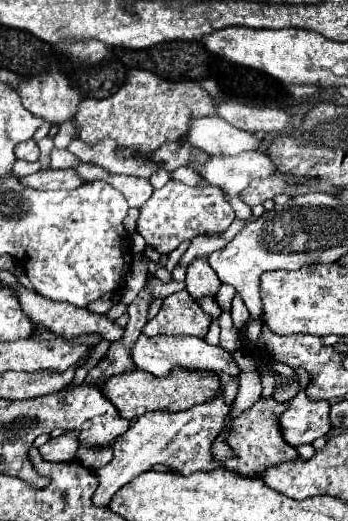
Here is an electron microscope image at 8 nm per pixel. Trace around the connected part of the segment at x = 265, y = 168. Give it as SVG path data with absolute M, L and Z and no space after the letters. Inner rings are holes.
M241 152L237 156L211 156L211 160L203 166L201 174L209 184L225 190L229 204L233 206L237 218L247 220L251 216L251 208L241 202L241 190L249 186L251 180L269 178L277 174L277 166L265 152Z

